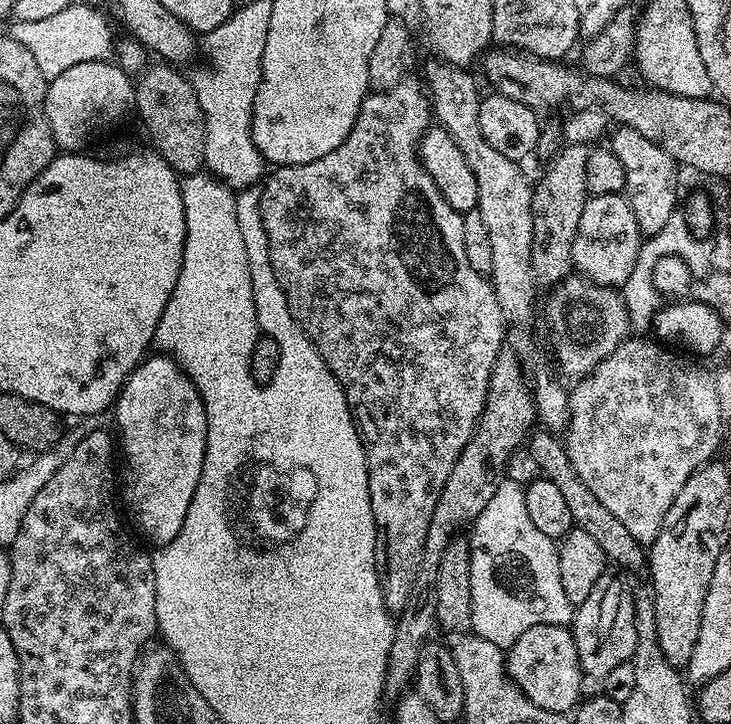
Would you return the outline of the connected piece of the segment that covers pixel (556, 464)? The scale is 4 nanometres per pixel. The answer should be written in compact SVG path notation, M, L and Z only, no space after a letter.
M546 430L533 431L528 440L528 449L540 468L540 474L545 479L552 481L554 486L561 491L566 507L570 510L573 525L586 530L586 534L590 534L598 541L598 546L602 546L605 561L612 563L613 560L618 567L625 568L628 572L636 572L639 568L641 571L646 564L645 545L636 541L634 534L630 534L630 530L626 530L626 526L622 526L622 522L618 522L618 518L614 518L614 514L610 514L610 510L606 510L606 506L602 506L602 502L598 502L598 498L590 494L586 484L571 466L563 443L553 436L555 436L553 433Z

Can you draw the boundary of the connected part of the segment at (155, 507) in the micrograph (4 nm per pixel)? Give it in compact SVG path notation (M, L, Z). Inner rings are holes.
M145 358L140 361L125 380L114 405L118 448L124 451L122 504L128 507L128 516L136 523L137 530L155 546L168 544L178 534L180 521L186 518L189 499L196 489L196 479L202 474L204 461L204 407L196 395L196 387L188 383L188 377L171 360L159 359Z

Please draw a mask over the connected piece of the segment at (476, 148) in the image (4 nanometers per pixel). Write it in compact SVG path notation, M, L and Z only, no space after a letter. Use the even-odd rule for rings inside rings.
M432 58L424 68L422 80L426 85L435 123L445 128L450 138L454 138L476 179L476 208L482 222L486 222L486 234L490 234L490 250L494 254L490 279L498 298L498 306L504 315L504 323L511 326L511 335L513 332L516 336L528 336L532 332L532 302L538 291L538 285L532 279L530 262L533 185L530 180L528 184L520 169L523 167L517 161L498 154L498 150L494 150L486 138L482 138L482 130L478 126L482 92L476 89L476 80L470 73L468 68L457 68L454 64Z

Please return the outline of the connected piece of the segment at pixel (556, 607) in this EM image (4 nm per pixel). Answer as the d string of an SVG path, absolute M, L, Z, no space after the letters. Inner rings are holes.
M504 478L496 485L494 498L486 502L486 510L472 521L468 542L468 589L472 611L471 631L501 646L510 646L526 630L539 624L567 625L574 615L574 606L562 590L562 578L558 575L558 544L551 540L526 514L524 488Z

